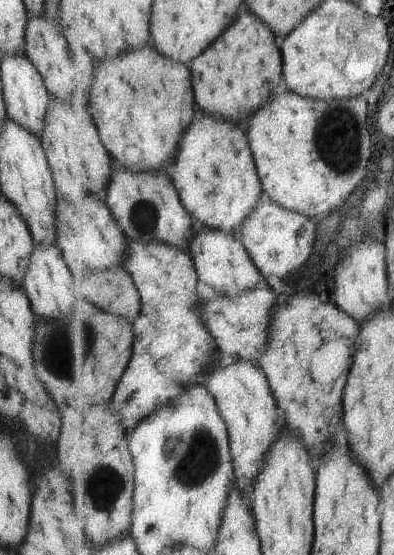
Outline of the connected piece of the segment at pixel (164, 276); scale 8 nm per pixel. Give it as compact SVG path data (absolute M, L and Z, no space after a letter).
M128 238L128 243L130 257L124 262L124 268L131 274L142 296L142 307L141 314L133 321L132 357L127 370L116 386L115 397L110 400L110 408L120 415L124 429L128 436L131 436L139 425L148 420L150 415L191 390L201 370L213 360L213 337L209 334L204 320L199 320L202 318L199 292L197 292L199 280L197 280L198 272L192 255L183 249L160 242L137 242Z

